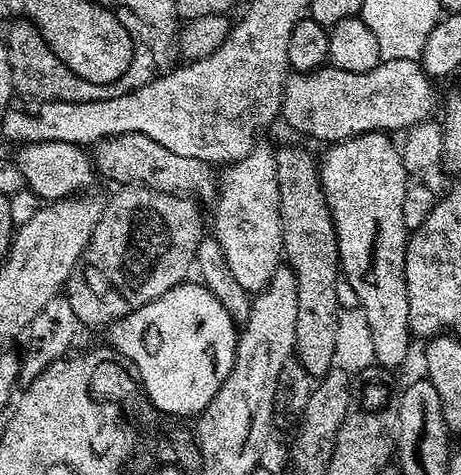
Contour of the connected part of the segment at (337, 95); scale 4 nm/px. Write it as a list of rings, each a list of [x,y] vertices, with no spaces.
[[[382,60],[366,72],[339,70],[332,66],[314,68],[312,72],[294,71],[285,81],[280,119],[286,120],[295,131],[313,140],[325,140],[326,145],[347,142],[352,136],[364,132],[400,133],[434,115],[439,104],[439,92],[437,96],[433,84],[434,81],[426,76],[420,63],[415,60]]]

